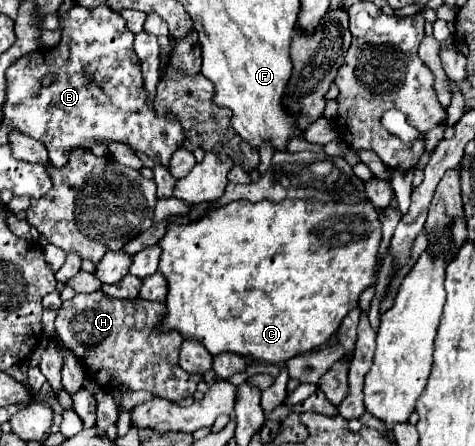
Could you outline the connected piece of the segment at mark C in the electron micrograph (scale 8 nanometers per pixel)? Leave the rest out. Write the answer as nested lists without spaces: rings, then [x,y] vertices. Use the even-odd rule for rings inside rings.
[[[235,200],[227,206],[215,208],[207,212],[201,220],[191,220],[189,224],[177,224],[171,222],[167,226],[167,232],[163,240],[159,242],[161,246],[161,262],[159,262],[159,272],[165,276],[169,284],[167,292],[167,314],[163,316],[159,330],[161,332],[179,332],[185,340],[197,340],[201,342],[211,356],[219,356],[223,352],[233,352],[239,356],[249,356],[255,362],[261,364],[283,364],[295,354],[311,352],[325,344],[339,328],[341,320],[347,316],[351,308],[357,306],[359,294],[371,284],[371,276],[375,272],[377,264],[377,248],[381,242],[381,224],[379,224],[379,212],[373,208],[371,202],[365,204],[317,204],[317,200],[283,200],[281,204],[273,202],[249,202],[249,200]]]

